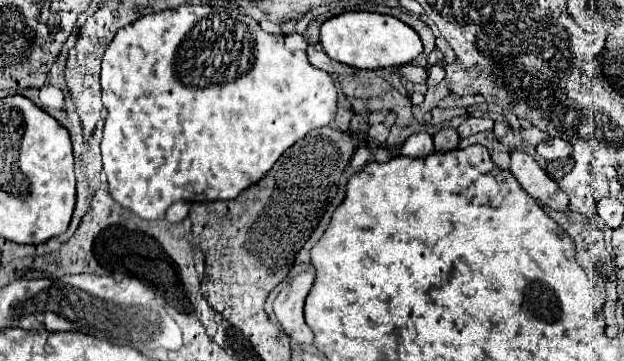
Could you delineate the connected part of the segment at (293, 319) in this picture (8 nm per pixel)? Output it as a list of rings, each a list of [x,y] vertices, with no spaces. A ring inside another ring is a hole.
[[[307,271],[291,279],[291,283],[277,295],[273,303],[273,311],[277,321],[281,323],[285,335],[299,343],[299,345],[311,345],[313,343],[313,331],[307,327],[303,317],[303,305],[309,289],[313,287],[315,273]]]

